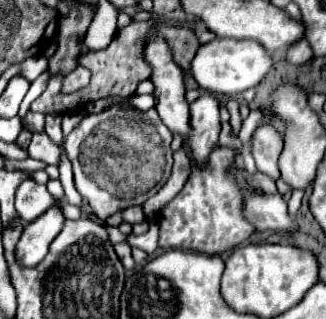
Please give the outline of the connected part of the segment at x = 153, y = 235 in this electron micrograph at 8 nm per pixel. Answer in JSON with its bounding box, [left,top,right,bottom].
[126,223,158,255]

